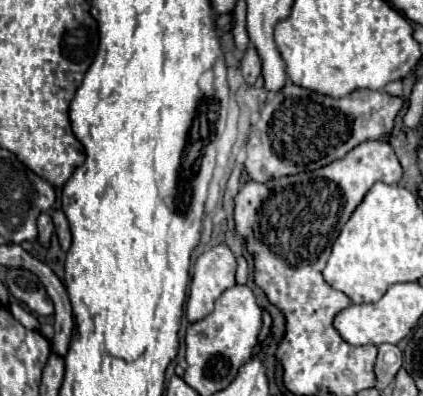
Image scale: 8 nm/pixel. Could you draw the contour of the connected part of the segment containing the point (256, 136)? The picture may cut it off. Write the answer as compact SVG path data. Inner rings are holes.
M294 83L284 85L280 91L274 91L266 101L260 119L252 125L250 141L248 141L248 157L246 157L246 171L252 181L268 181L292 173L308 173L312 169L320 169L330 165L332 161L350 153L356 145L364 141L386 141L390 143L392 131L396 127L396 119L404 105L402 97L388 95L386 91L372 91L372 89L356 89L346 97L334 99Z

